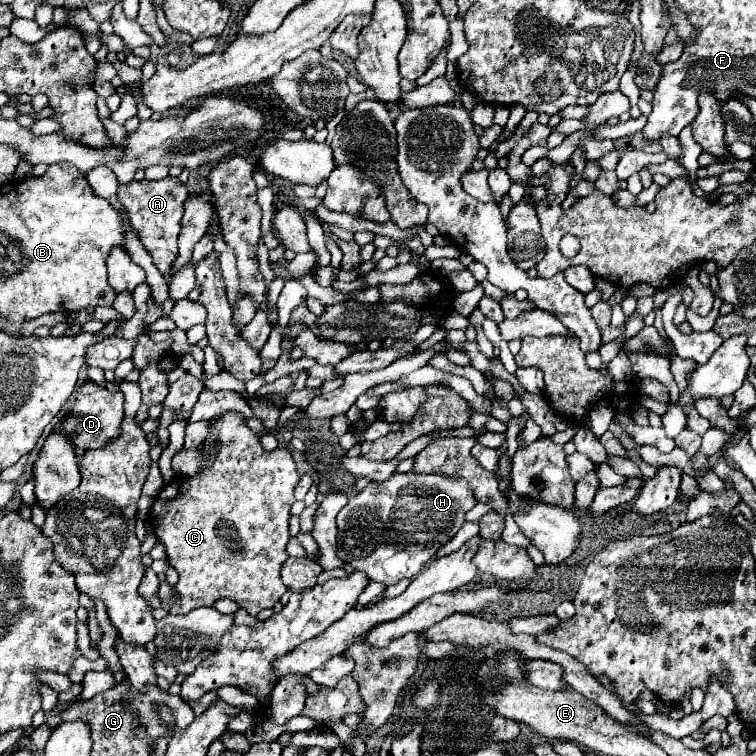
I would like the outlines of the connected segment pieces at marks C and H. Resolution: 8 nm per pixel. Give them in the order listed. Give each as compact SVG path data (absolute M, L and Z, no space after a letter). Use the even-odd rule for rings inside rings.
M237 411L225 413L225 417L213 425L207 441L211 441L211 437L223 441L215 465L207 469L207 473L199 473L199 477L183 477L183 481L175 479L165 485L149 513L153 533L165 545L169 565L179 573L179 581L173 587L177 603L169 613L179 615L197 607L211 607L217 599L227 597L255 617L261 609L273 607L287 591L281 583L281 565L289 557L285 551L289 541L289 509L295 503L293 491L299 483L299 473L291 451L283 447L267 453L259 437L243 423L243 415Z
M393 473L381 483L369 483L341 509L337 517L337 555L353 569L365 571L371 581L395 585L401 579L415 579L439 547L457 535L465 513L475 503L473 489L459 475Z

